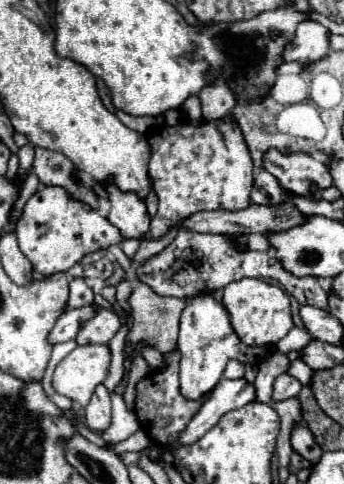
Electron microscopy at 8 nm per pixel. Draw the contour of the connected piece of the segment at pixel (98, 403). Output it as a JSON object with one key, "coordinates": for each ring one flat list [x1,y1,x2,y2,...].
{"coordinates":[[104,384,96,386,90,402,84,408,84,422,94,432,104,432,110,426,110,394]]}

